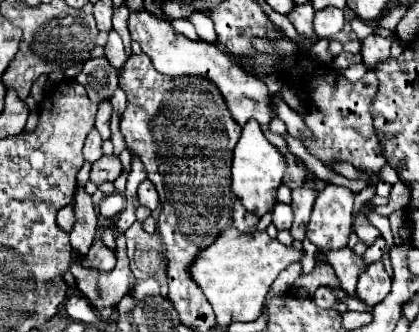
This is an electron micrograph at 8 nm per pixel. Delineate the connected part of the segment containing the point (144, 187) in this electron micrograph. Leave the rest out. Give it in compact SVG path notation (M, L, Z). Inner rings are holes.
M144 179L140 185L138 185L138 199L140 199L140 205L144 205L144 207L148 207L148 209L158 209L158 193L156 193L156 189L154 189L154 185L148 181L148 179Z

